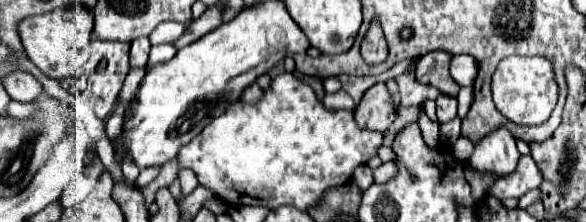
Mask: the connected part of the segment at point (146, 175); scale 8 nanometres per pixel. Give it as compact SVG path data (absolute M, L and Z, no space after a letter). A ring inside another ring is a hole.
M158 166L141 169L138 177L139 182L135 182L135 185L139 189L143 190L154 178L156 178L159 171L160 171L160 167Z

